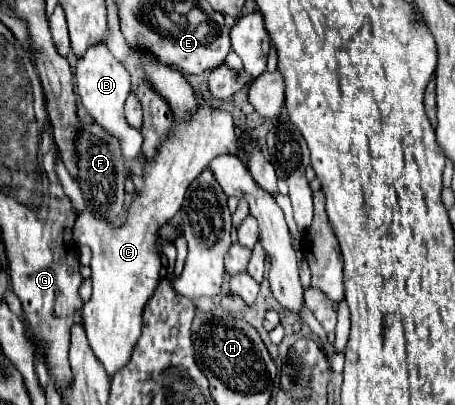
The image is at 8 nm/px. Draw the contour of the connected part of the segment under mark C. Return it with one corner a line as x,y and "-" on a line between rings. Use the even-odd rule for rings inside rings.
200,100
198,106
198,114
194,118
190,118
186,124
176,124
170,138
162,142
158,156
154,162
146,164
146,174
144,174
144,188
142,192
136,194
134,202
130,204
130,212
128,212
128,220
120,226
120,228
112,228
108,222
104,220
96,220
94,214
90,214
88,210
84,210
74,224
74,242
86,244
92,248
92,282
94,282
94,290
92,290
92,298
90,302
86,302
82,306
82,320
88,332
88,340
92,346
92,352
96,354
96,358
102,362
102,366
106,368
108,378
114,378
116,372
120,372
132,358
134,346
140,338
140,326
142,326
142,310
146,306
146,302
150,300
150,296
156,290
156,284
160,280
158,272
160,272
160,252
154,248
156,236
158,236
158,228
162,224
166,224
182,206
184,194
188,190
188,186
196,180
196,176
210,164
212,158
226,154
226,152
234,152
238,148
238,138
234,134
234,122
232,116
220,108
212,108
210,104
204,104

